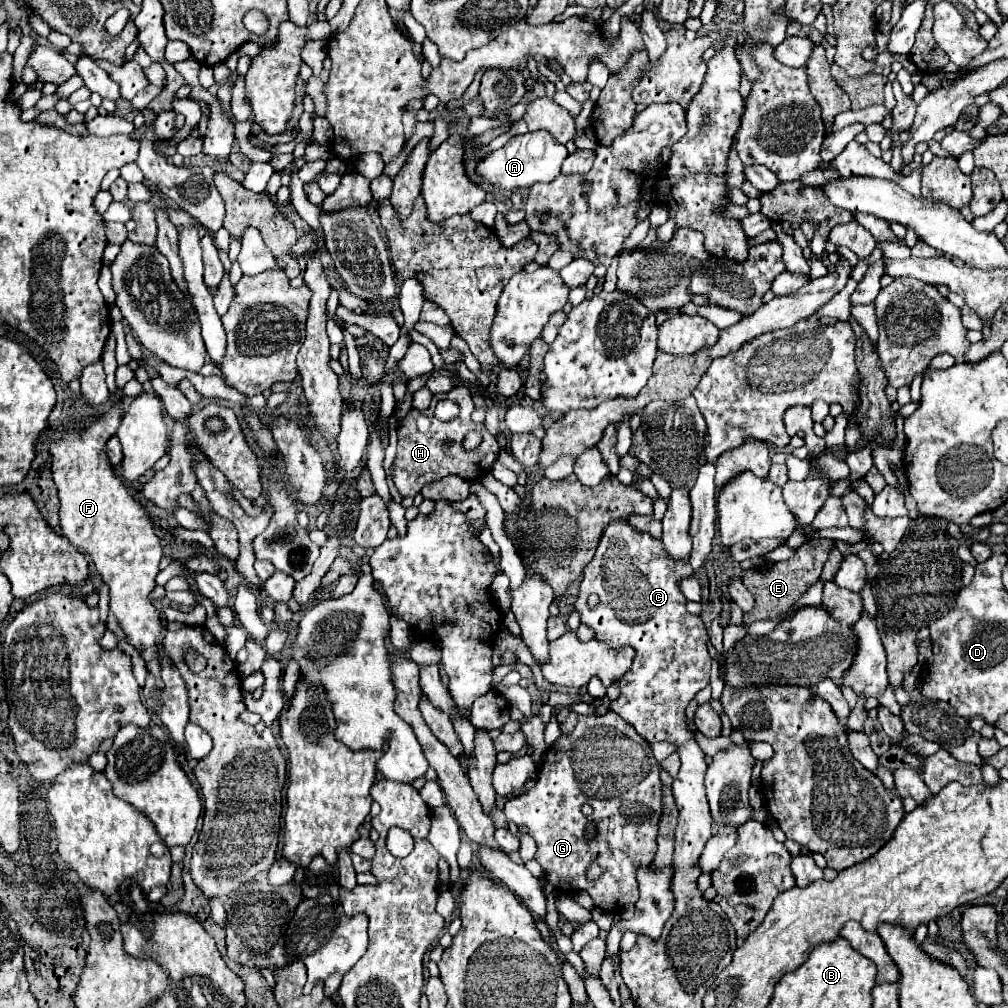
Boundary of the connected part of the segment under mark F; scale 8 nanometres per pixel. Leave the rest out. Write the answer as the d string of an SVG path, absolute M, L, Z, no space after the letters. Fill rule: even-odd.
M109 410L103 412L85 432L81 434L69 434L65 440L59 440L51 444L51 472L53 472L53 482L59 490L59 516L61 516L61 528L63 536L69 538L69 542L79 548L83 554L87 554L97 572L101 574L103 582L109 586L111 592L111 612L115 614L119 626L125 632L127 642L139 652L139 656L145 660L145 666L149 672L155 672L159 668L159 648L157 644L163 638L165 626L161 620L161 614L155 610L151 604L151 592L155 590L157 574L159 574L159 560L163 556L159 538L153 532L153 526L139 502L133 500L133 496L127 492L123 482L115 476L107 454L105 454L105 440L117 432L117 426L121 422L123 410Z

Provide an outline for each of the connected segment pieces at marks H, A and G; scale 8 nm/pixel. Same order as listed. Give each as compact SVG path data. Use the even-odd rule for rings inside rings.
M455 386L451 392L445 392L445 394L435 394L433 396L433 402L427 410L427 416L431 420L431 426L427 432L419 432L417 430L416 420L420 415L417 410L411 409L405 416L405 420L401 420L401 426L399 426L399 444L397 444L397 458L395 458L395 484L397 484L397 490L401 496L415 496L421 492L421 488L427 484L427 482L433 482L437 478L443 478L443 476L449 476L449 474L457 474L465 480L477 480L477 478L483 478L487 470L491 470L491 464L497 460L497 454L499 454L499 444L497 440L485 430L483 424L475 424L471 420L471 412L475 410L475 404L473 404L473 392L467 388L467 386ZM443 398L449 398L449 400L455 400L459 406L461 406L461 412L455 420L451 422L441 422L433 416L433 408L439 400ZM471 430L477 430L481 434L481 444L475 448L475 450L465 450L463 448L463 440L467 436L467 432ZM445 440L453 440L453 448L451 450L443 450L443 442Z
M537 130L537 132L527 132L521 136L513 136L503 148L491 152L487 158L483 158L477 168L475 174L495 186L495 188L503 188L503 190L517 190L517 188L529 188L533 182L551 182L559 172L561 172L561 164L567 158L567 148L559 142L555 142L553 138L549 138L549 132Z
M613 710L603 716L579 716L579 722L571 736L561 736L547 752L543 766L537 774L537 784L533 790L511 798L505 802L505 816L509 822L517 826L525 826L529 834L537 842L535 860L541 864L545 878L561 892L565 890L587 890L593 898L595 906L605 912L619 912L627 904L635 904L639 896L635 874L639 868L649 866L657 852L657 826L661 820L663 810L663 794L661 794L661 780L659 780L659 762L655 760L649 744L621 720ZM621 738L627 738L623 746L619 746ZM625 752L627 760L621 766L613 764L615 754ZM589 804L593 808L591 816L581 812L581 806ZM595 822L599 834L595 840L585 838L585 824ZM597 862L603 870L601 878L591 882L585 878L585 868Z

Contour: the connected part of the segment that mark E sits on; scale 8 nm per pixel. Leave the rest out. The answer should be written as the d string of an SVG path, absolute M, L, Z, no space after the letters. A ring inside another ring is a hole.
M815 538L805 542L801 548L795 550L795 556L785 560L785 562L775 562L767 570L761 568L751 568L743 572L743 584L749 588L749 592L755 598L755 608L743 616L743 622L755 622L755 620L787 620L791 618L797 608L797 600L819 580L823 564L829 558L829 552L835 550L835 540L829 538Z

